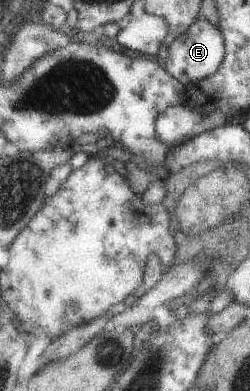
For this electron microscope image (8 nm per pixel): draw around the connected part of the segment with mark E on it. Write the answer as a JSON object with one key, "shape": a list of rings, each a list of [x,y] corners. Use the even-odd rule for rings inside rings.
{"shape":[[[195,18],[180,35],[167,46],[167,57],[163,69],[182,84],[189,86],[215,73],[224,56],[224,43],[217,27],[206,19]]]}

